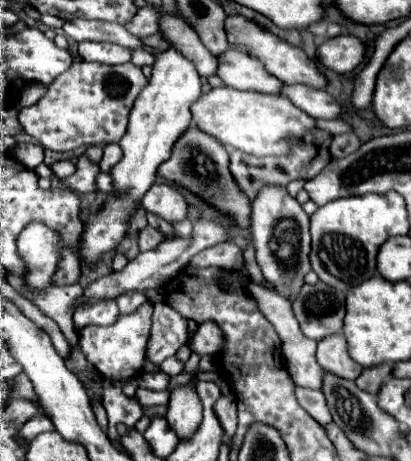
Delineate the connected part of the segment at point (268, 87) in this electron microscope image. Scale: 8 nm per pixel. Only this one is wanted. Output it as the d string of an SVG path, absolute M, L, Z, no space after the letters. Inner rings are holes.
M228 50L226 56L220 56L220 72L218 76L236 90L250 90L278 96L282 94L282 80L272 76L264 64L238 50Z

